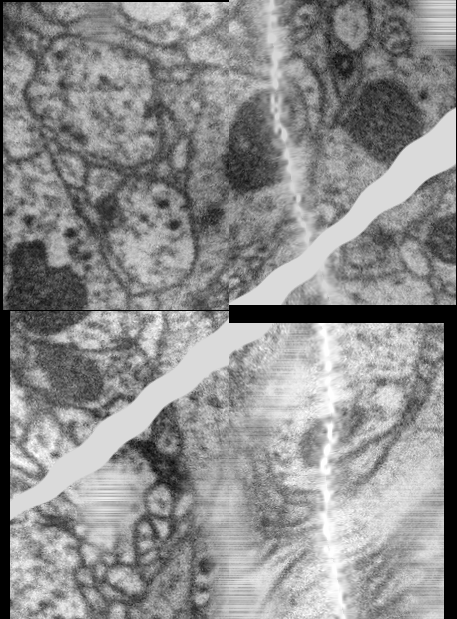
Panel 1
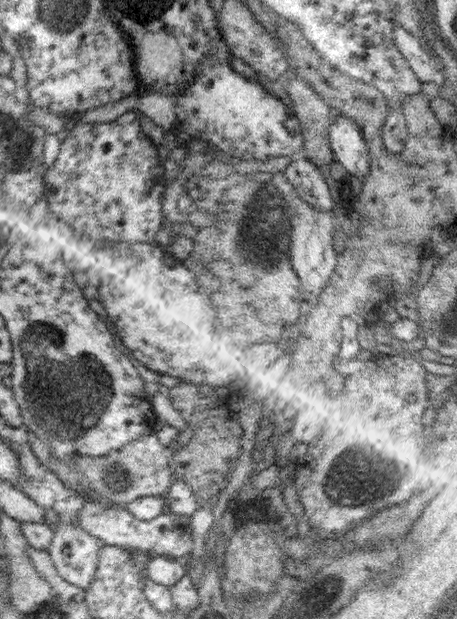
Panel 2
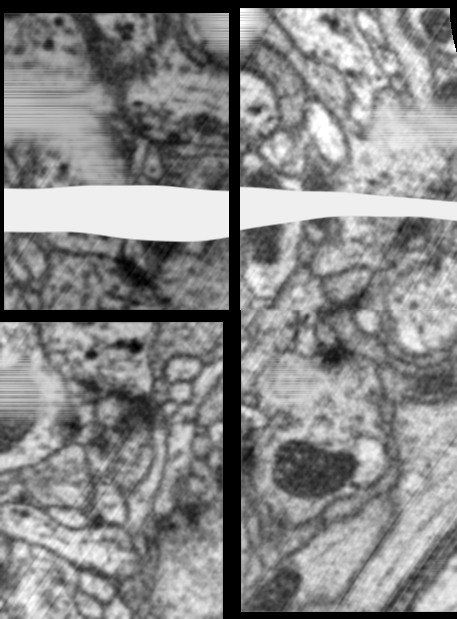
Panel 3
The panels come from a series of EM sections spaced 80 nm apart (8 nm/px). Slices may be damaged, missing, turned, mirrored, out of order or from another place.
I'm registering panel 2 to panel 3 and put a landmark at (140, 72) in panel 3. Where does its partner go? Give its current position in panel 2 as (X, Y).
(184, 72)

